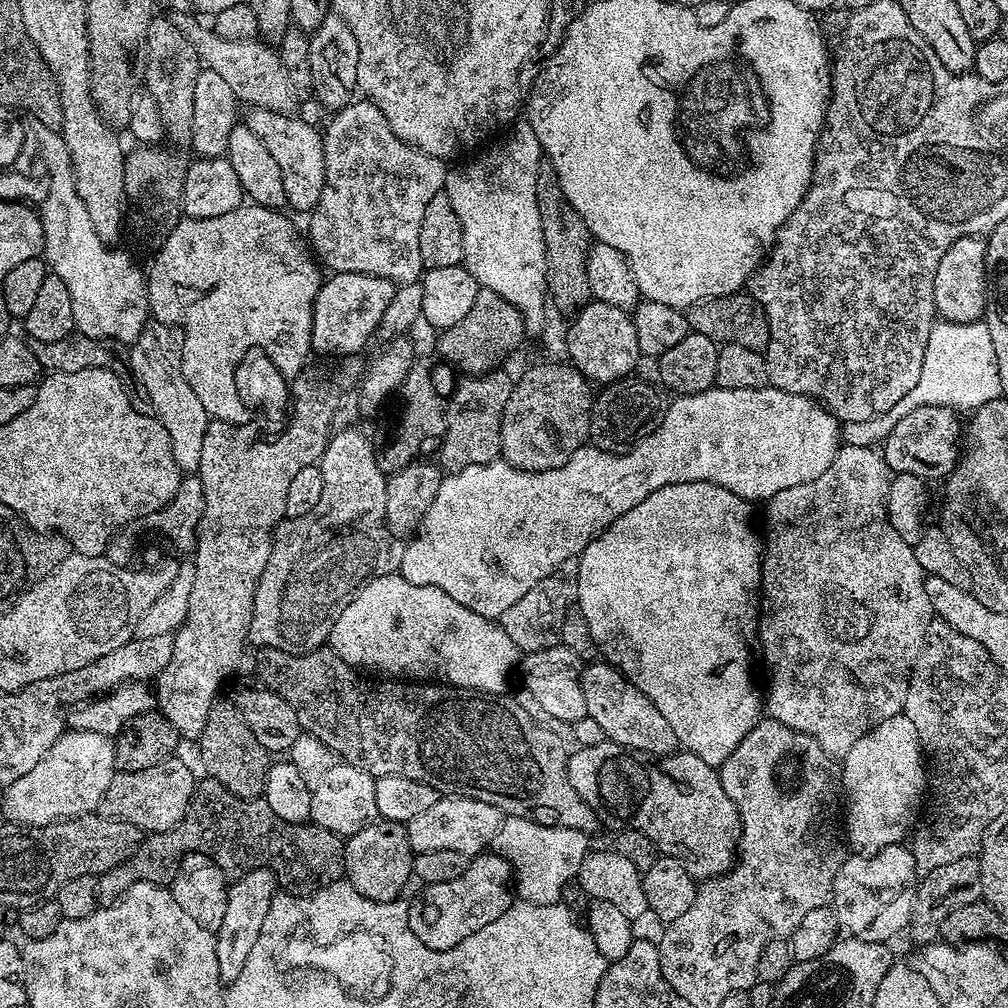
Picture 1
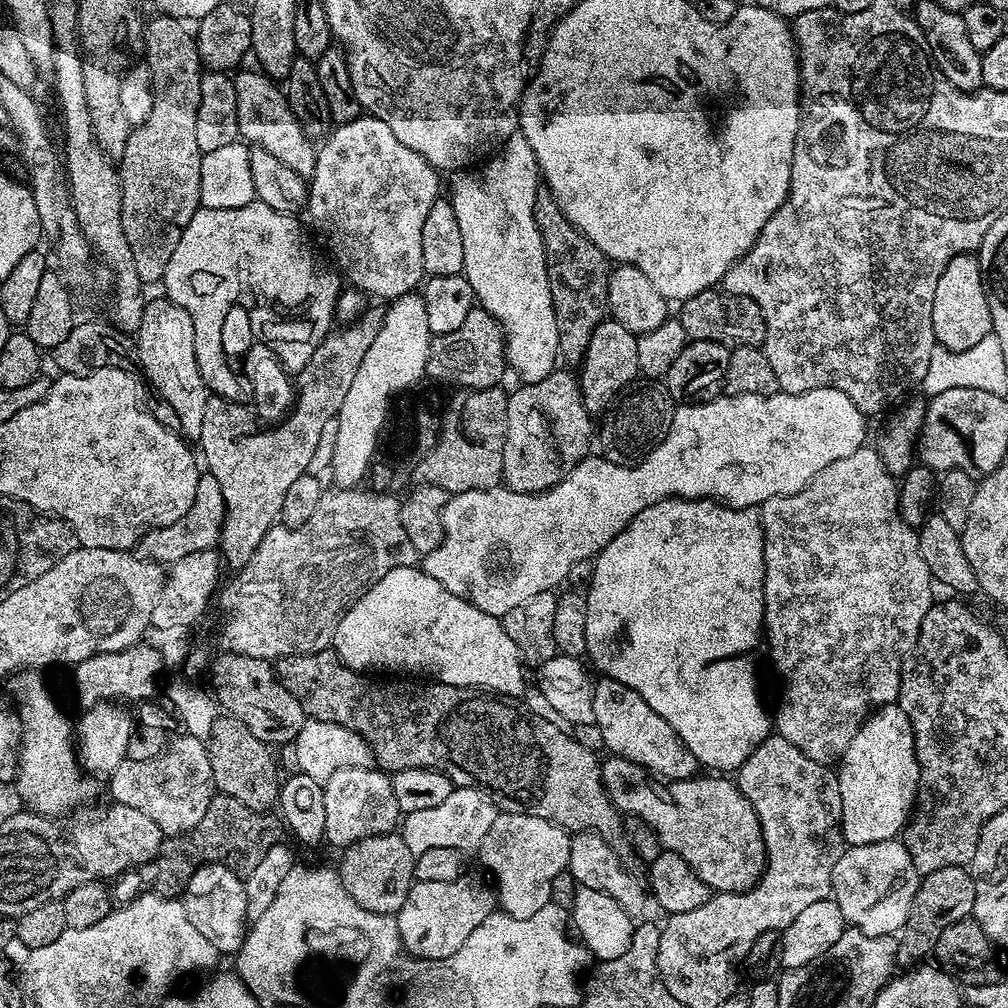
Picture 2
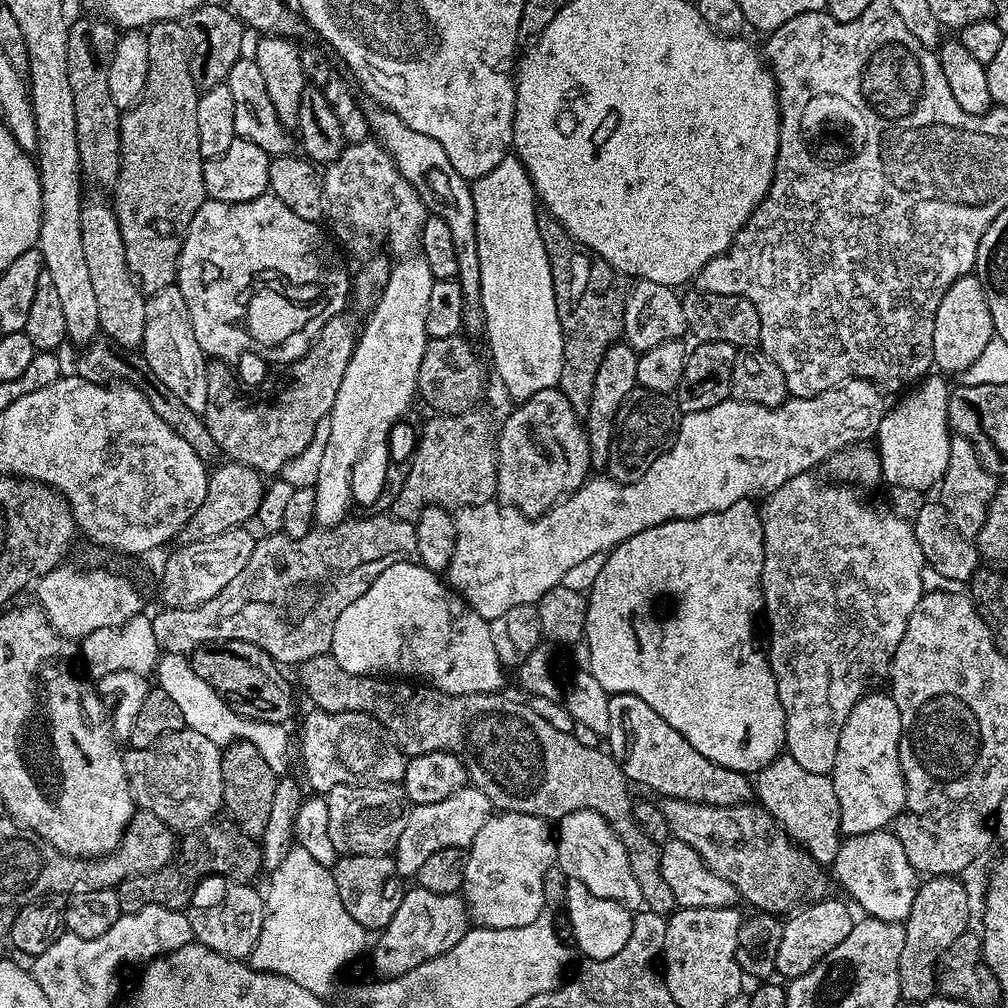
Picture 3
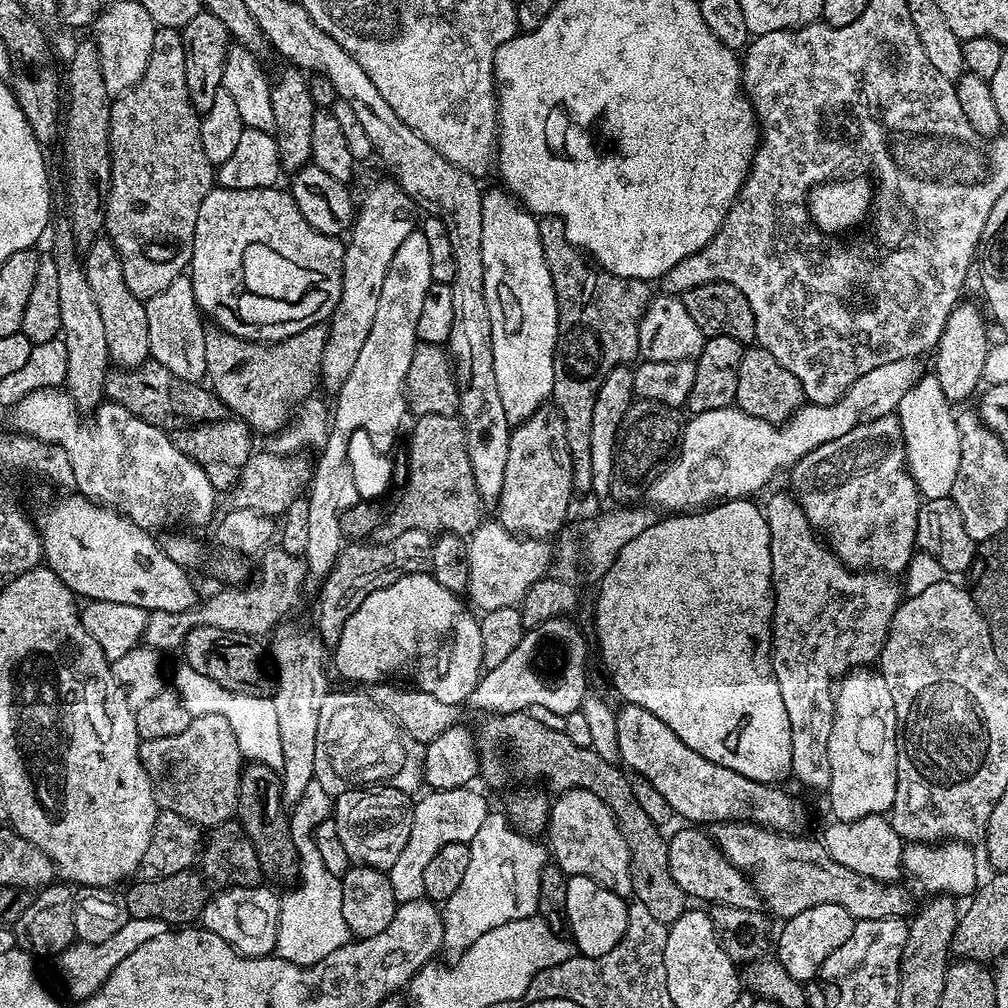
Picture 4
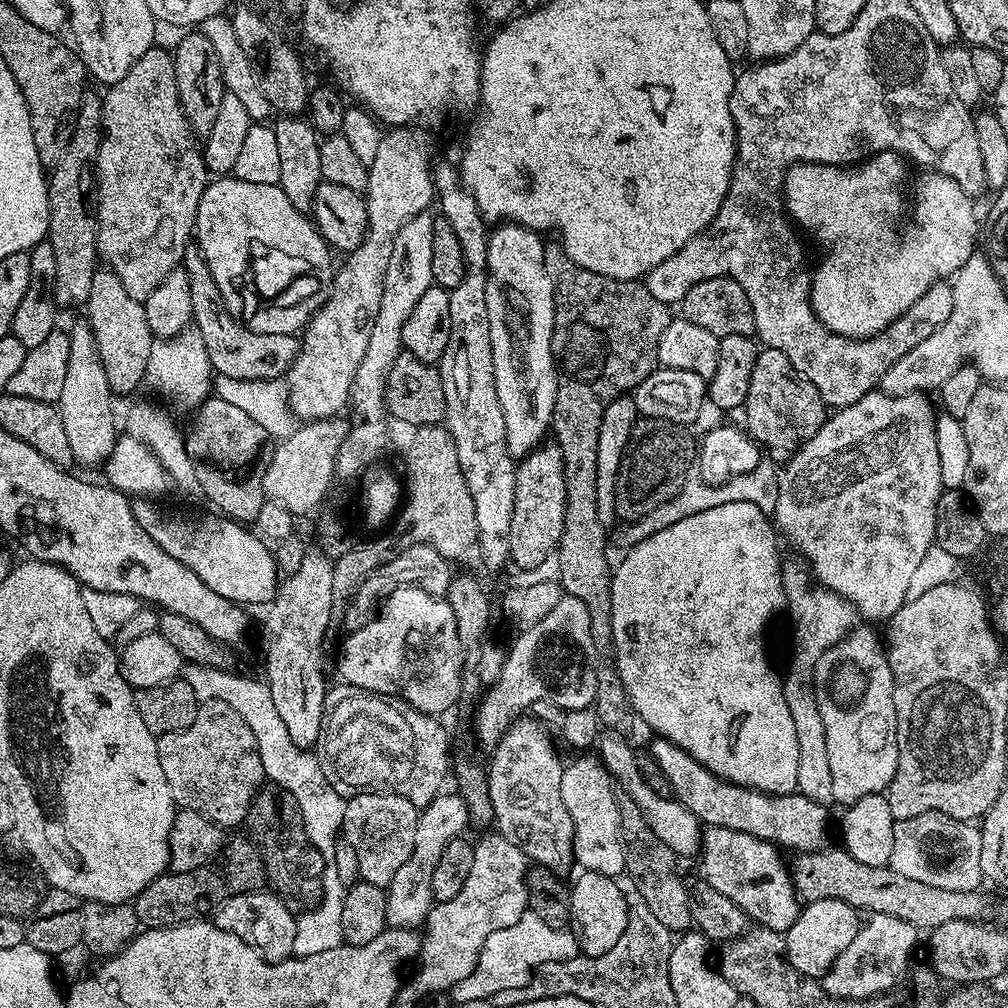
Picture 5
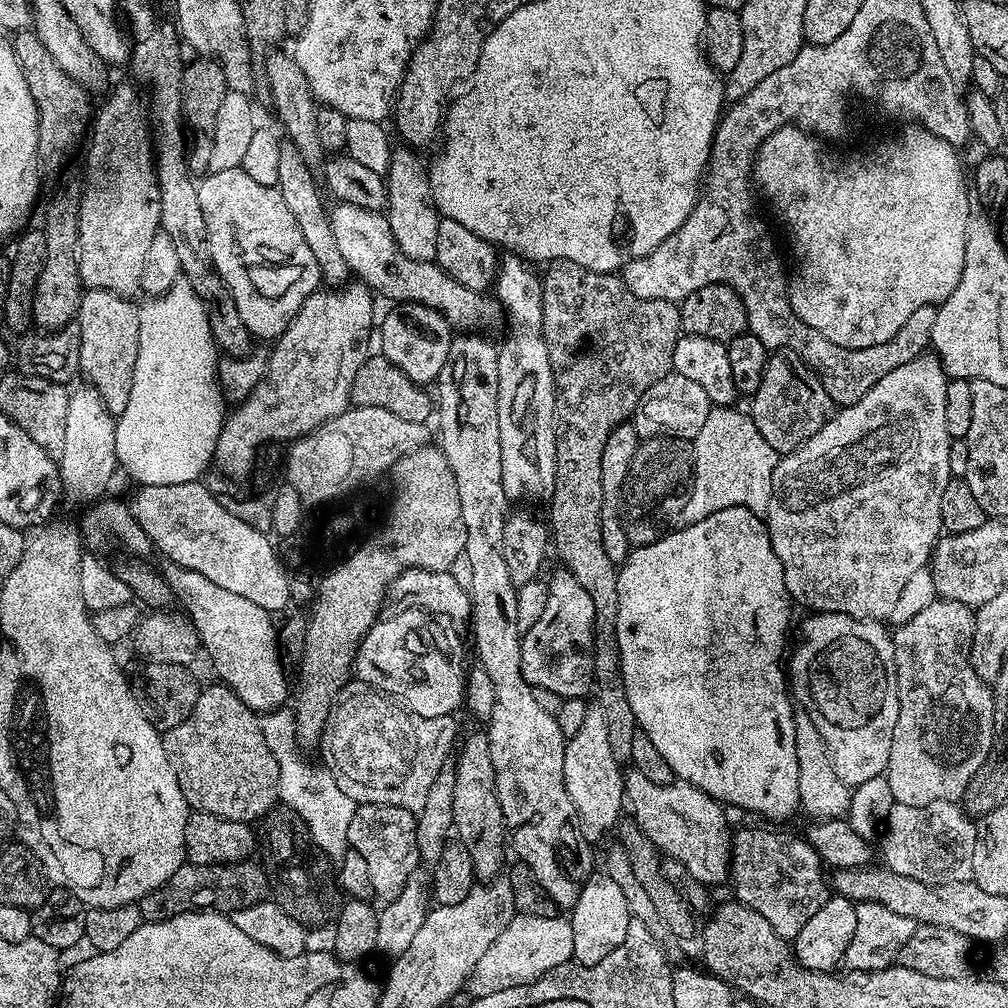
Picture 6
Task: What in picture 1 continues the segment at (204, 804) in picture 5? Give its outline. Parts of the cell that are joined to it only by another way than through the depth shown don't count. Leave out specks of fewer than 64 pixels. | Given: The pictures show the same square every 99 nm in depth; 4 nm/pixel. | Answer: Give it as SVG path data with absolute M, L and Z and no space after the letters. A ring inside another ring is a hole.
M177 758L160 760L158 766L150 766L150 770L134 770L133 772L117 771L112 777L110 786L106 790L102 804L109 817L117 820L125 820L127 824L133 824L141 833L165 832L173 828L186 814L186 810L192 801L192 795L196 792L197 777L192 777L192 772Z

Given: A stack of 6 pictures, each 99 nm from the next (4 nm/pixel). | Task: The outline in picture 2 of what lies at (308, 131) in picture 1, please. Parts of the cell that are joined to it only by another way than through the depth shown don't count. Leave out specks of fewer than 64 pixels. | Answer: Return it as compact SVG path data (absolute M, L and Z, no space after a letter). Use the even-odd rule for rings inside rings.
M240 70L234 76L234 90L238 98L238 130L249 145L258 146L274 158L282 158L282 163L290 166L294 174L311 178L316 165L317 145L312 145L313 137L305 129L305 125L295 116L288 104L288 99L281 85L259 70L244 72Z

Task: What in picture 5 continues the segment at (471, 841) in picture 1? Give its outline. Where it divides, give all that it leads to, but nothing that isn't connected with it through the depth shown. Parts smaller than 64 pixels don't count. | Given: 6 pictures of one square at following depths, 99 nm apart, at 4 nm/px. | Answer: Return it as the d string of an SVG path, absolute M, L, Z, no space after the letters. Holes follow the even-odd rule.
M441 794L435 796L422 809L418 818L418 826L414 830L414 848L410 850L410 858L402 862L402 867L390 878L387 886L386 918L389 928L419 929L428 919L428 911L432 909L432 883L434 869L438 867L438 858L442 858L442 850L451 840L461 835L463 828L469 827L466 802L460 795Z

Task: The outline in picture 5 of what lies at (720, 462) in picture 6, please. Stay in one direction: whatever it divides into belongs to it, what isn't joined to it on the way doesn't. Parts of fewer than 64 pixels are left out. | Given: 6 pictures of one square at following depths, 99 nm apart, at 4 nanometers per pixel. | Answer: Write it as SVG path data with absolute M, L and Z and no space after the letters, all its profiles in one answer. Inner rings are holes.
M762 460L758 466L746 474L733 476L722 484L713 485L698 476L690 476L685 480L679 493L672 499L668 499L661 506L655 507L649 514L644 515L638 520L625 521L615 527L613 531L613 541L621 548L629 548L638 542L644 541L651 534L656 534L665 528L672 526L676 522L682 521L683 518L692 517L694 514L708 510L713 506L725 505L726 502L751 502L758 506L760 510L767 513L773 513L776 508L777 494L779 484L778 468L768 462Z

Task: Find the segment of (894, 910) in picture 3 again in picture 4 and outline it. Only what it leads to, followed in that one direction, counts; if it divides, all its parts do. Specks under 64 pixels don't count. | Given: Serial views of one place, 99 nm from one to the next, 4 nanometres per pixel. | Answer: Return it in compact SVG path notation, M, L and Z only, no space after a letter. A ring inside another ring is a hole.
M887 815L867 816L858 818L854 822L832 820L829 825L824 836L822 835L822 843L830 858L834 858L834 862L842 862L842 866L850 866L850 870L866 874L866 878L889 882L901 879L906 844L894 830Z

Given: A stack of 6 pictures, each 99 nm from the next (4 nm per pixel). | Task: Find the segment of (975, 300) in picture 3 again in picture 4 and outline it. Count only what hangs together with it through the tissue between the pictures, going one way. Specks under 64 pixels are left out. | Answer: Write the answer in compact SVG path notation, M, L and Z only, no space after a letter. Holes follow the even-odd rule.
M967 302L957 304L956 309L946 318L946 326L934 349L934 357L936 356L934 375L942 386L946 398L956 406L963 405L963 400L970 399L972 395L975 397L978 392L976 387L984 380L984 367L990 339L988 340L988 328L984 325L985 313L981 312Z

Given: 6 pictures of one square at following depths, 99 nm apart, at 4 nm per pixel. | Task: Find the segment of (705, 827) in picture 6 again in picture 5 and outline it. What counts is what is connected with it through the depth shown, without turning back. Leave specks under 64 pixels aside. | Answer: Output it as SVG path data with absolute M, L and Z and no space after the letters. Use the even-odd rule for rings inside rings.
M605 731L601 735L598 741L598 755L600 761L604 763L605 770L612 776L619 791L640 807L650 830L654 830L654 834L658 834L658 838L662 838L662 842L666 842L666 846L670 846L670 850L675 852L677 857L695 857L700 851L702 835L700 819L690 814L690 810L686 810L686 806L679 804L672 796L659 796L654 794L654 790L650 790L650 786L646 786L638 770L637 749L632 749L624 740L627 739L618 732Z

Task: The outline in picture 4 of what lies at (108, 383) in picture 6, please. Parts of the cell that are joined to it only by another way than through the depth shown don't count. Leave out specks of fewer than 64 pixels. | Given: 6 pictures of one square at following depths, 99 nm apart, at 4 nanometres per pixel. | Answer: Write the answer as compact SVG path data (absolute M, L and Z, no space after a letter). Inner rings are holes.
M98 238L83 253L82 263L86 282L90 282L94 302L98 302L98 311L102 313L102 326L106 330L109 361L115 367L125 370L138 367L150 356L145 301L130 294L130 286L126 286L126 278L122 275L122 262L118 258L116 247L111 240Z

